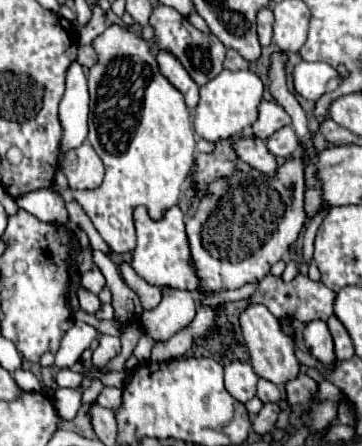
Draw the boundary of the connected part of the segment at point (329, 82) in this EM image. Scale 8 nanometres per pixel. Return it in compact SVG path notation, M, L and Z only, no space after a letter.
M301 61L293 71L293 83L301 97L317 101L321 95L337 89L341 85L341 75L335 67L327 63Z

